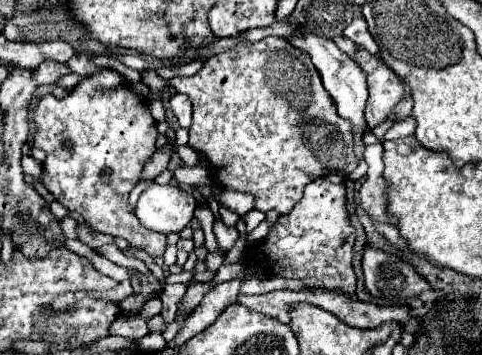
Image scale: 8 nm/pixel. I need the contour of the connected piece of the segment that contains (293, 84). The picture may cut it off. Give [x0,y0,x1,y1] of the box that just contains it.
[169,37,357,215]

